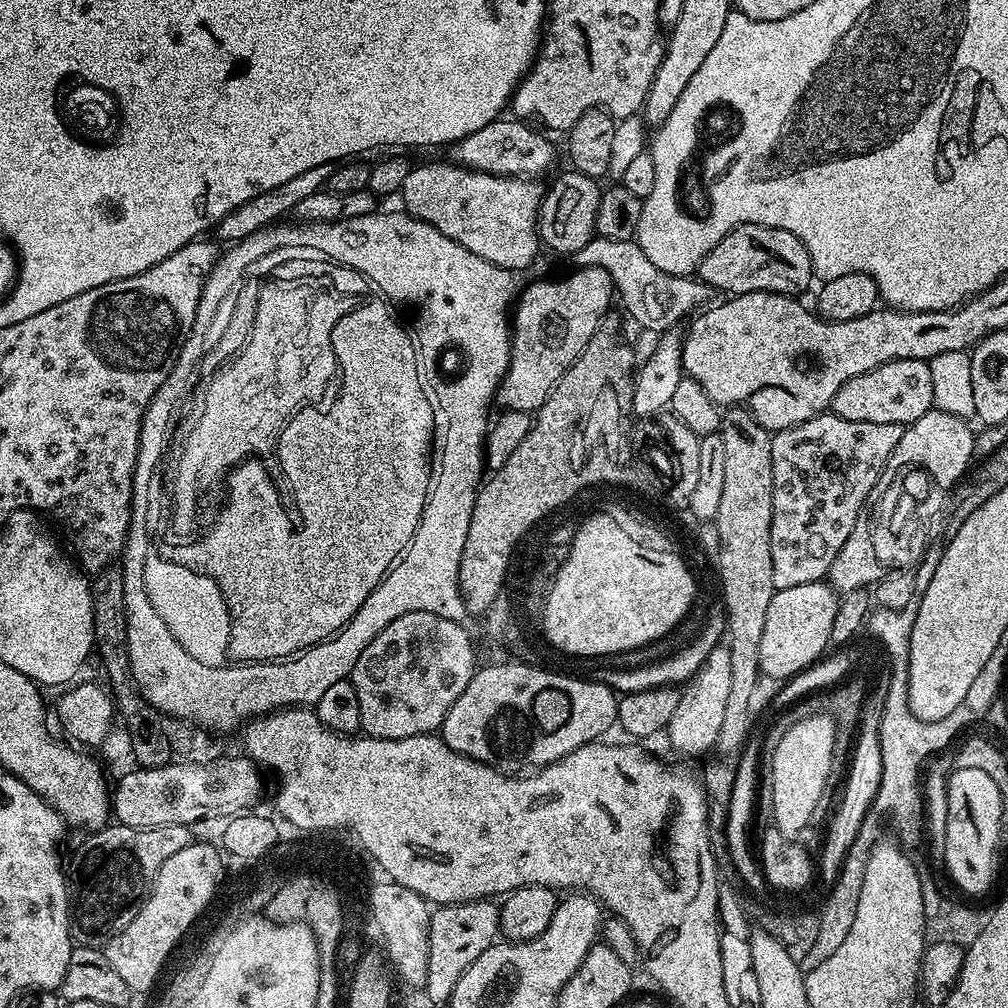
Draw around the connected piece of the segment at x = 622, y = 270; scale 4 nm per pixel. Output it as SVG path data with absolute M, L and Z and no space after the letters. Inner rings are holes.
M595 235L590 242L586 242L586 246L582 246L582 250L571 253L570 260L573 269L601 268L611 274L615 295L619 303L620 300L624 303L623 311L655 334L675 329L683 316L692 311L695 313L709 303L710 289L707 284L692 276L675 276L666 274L666 270L658 270L658 266L646 258L635 239L615 240Z

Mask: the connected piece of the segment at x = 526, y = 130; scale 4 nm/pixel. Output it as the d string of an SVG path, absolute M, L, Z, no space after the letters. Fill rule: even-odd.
M518 118L495 120L476 130L474 134L457 141L449 149L449 157L463 167L473 168L478 172L494 173L496 176L541 177L553 164L556 150L544 135L532 128L535 127Z

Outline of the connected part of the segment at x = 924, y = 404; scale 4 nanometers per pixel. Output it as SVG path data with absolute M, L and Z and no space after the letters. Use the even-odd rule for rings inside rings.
M895 360L866 374L858 374L858 378L850 378L850 382L834 394L830 412L850 422L890 422L907 426L922 418L922 414L932 411L933 400L934 385L929 361Z

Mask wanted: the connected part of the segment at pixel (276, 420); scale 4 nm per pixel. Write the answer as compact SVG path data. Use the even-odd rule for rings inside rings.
M287 285L274 286L266 289L267 291L264 292L264 296L261 297L260 301L259 319L254 320L254 326L248 336L248 341L235 356L231 357L221 367L225 368L209 382L208 389L204 392L204 405L200 408L200 417L193 422L192 429L188 432L188 437L182 440L181 456L178 458L177 472L170 477L170 487L176 499L176 524L180 530L188 529L193 525L197 505L196 500L200 499L200 495L204 494L206 490L210 490L210 486L214 486L214 482L224 472L224 469L228 468L229 464L232 464L234 460L241 461L252 456L267 457L272 449L276 447L276 444L280 440L282 430L288 425L288 420L293 414L299 412L305 406L315 405L317 403L315 400L327 390L328 383L331 380L333 383L334 377L337 375L336 355L332 349L332 331L336 323L342 319L344 313L348 312L348 304L350 302L345 301L341 303L341 301L335 300L335 297L325 296L318 291L308 291L305 288L287 288Z

